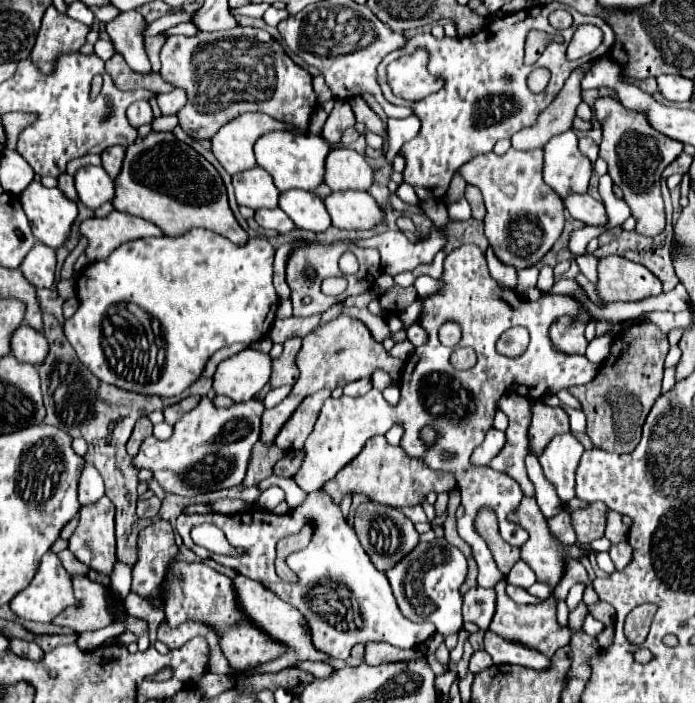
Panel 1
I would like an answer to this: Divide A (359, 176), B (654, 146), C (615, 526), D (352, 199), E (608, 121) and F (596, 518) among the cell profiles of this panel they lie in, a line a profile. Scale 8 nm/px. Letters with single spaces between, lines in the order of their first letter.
A
B E
C
D
F

